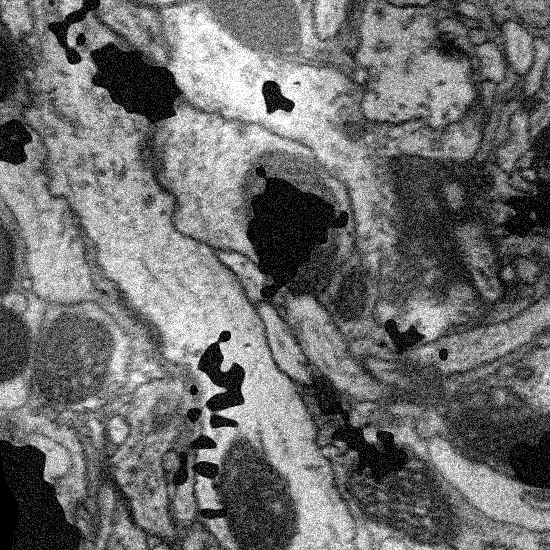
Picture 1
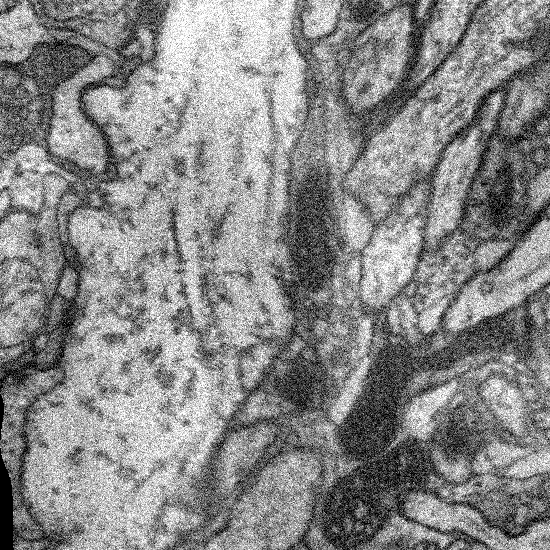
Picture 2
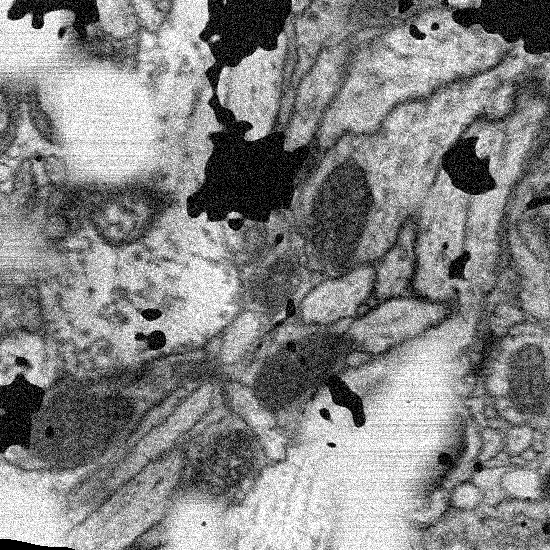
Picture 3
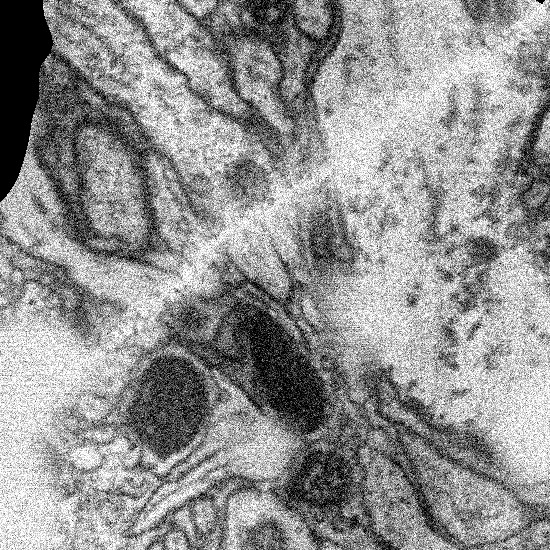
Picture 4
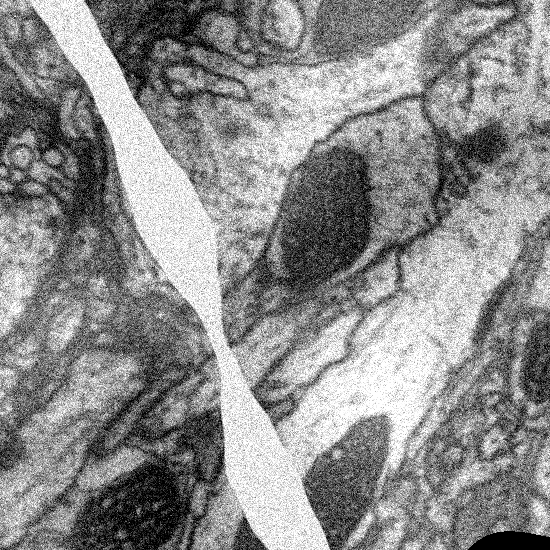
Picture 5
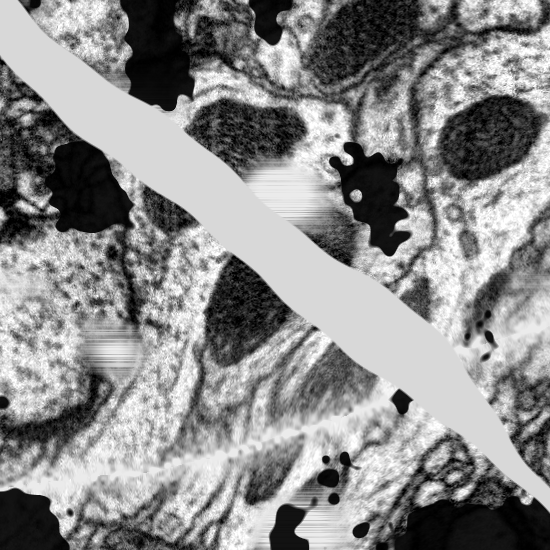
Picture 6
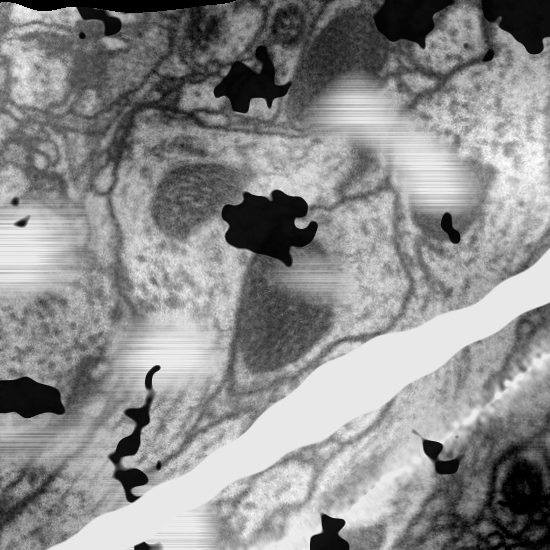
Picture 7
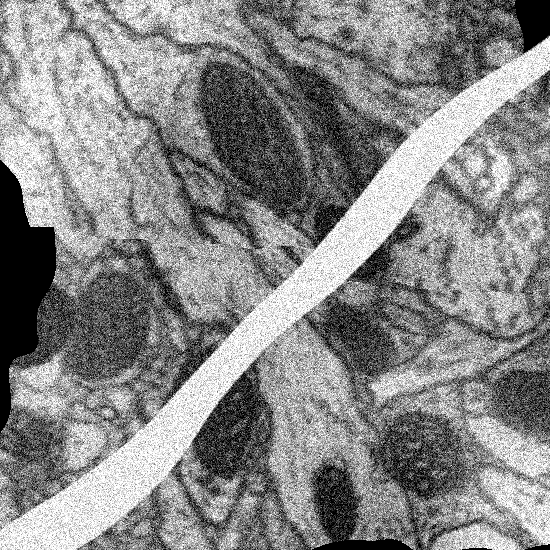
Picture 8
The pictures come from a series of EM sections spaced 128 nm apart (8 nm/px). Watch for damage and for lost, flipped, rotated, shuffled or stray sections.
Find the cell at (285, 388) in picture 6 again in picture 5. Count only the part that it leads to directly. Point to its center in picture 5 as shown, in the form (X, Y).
(377, 284)

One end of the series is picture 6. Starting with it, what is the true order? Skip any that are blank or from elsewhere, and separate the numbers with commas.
6, 7, 5, 1, 8, 3, 4, 2

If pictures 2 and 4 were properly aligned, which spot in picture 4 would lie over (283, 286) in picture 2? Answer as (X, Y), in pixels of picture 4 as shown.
(346, 266)

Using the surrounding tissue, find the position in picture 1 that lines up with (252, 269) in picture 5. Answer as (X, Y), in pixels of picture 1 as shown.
(366, 289)

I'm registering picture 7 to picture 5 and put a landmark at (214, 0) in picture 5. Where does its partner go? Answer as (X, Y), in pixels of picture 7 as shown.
(199, 74)

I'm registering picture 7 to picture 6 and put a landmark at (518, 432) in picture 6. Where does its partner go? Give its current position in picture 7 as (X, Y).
(527, 536)

